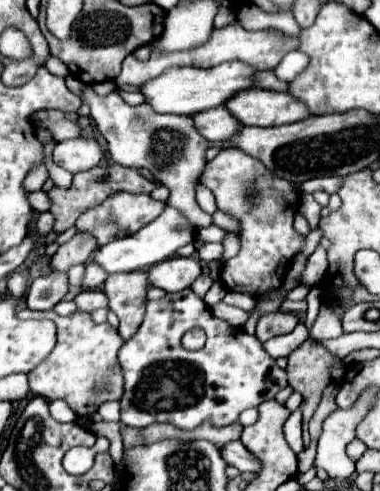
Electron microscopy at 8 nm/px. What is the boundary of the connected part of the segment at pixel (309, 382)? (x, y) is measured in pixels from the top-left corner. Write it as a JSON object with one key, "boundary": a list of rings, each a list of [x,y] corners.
{"boundary":[[[308,338],[306,342],[302,342],[294,352],[290,352],[288,356],[288,384],[294,388],[294,392],[300,392],[302,394],[302,404],[300,404],[300,410],[302,410],[302,438],[304,447],[308,447],[310,443],[310,435],[308,431],[308,420],[310,416],[314,414],[314,410],[318,408],[320,404],[320,398],[322,398],[322,392],[324,388],[332,382],[332,374],[330,374],[330,368],[332,366],[344,366],[344,360],[338,358],[338,356],[332,356],[320,342]]]}

